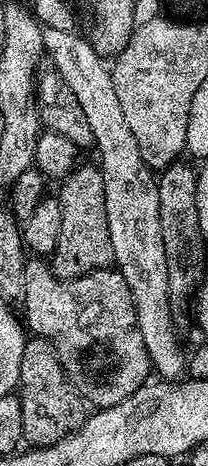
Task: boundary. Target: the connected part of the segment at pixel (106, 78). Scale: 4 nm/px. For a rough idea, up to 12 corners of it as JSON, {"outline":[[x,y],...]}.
{"outline":[[80,33],[45,54],[98,149],[114,267],[161,380],[186,371],[170,309],[158,181],[111,68]]}

